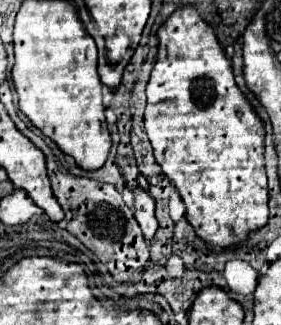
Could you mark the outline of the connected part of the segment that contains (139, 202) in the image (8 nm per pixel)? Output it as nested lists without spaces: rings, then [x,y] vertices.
[[[136,186],[132,188],[132,194],[134,194],[134,210],[136,210],[136,220],[144,232],[144,238],[150,240],[158,228],[158,222],[154,218],[154,198],[150,196],[148,190]]]

